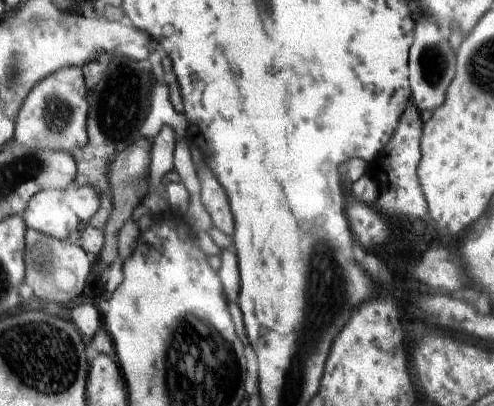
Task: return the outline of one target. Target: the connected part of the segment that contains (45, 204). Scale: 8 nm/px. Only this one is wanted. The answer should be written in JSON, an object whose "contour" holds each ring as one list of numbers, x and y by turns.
{"contour":[[70,184,65,190,44,190,27,204,27,209,21,214,26,226,40,233,52,236,57,240,67,240,70,227,80,223,88,223,100,209,100,195,92,186,74,186]]}

